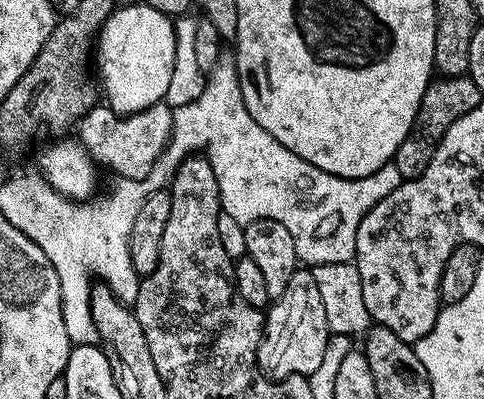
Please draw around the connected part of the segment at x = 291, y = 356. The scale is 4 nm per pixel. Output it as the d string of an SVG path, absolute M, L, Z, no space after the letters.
M299 269L294 272L292 281L288 281L288 289L284 289L281 297L273 300L265 312L258 367L268 379L287 379L293 375L309 377L319 368L330 337L328 317L324 317L313 270Z

